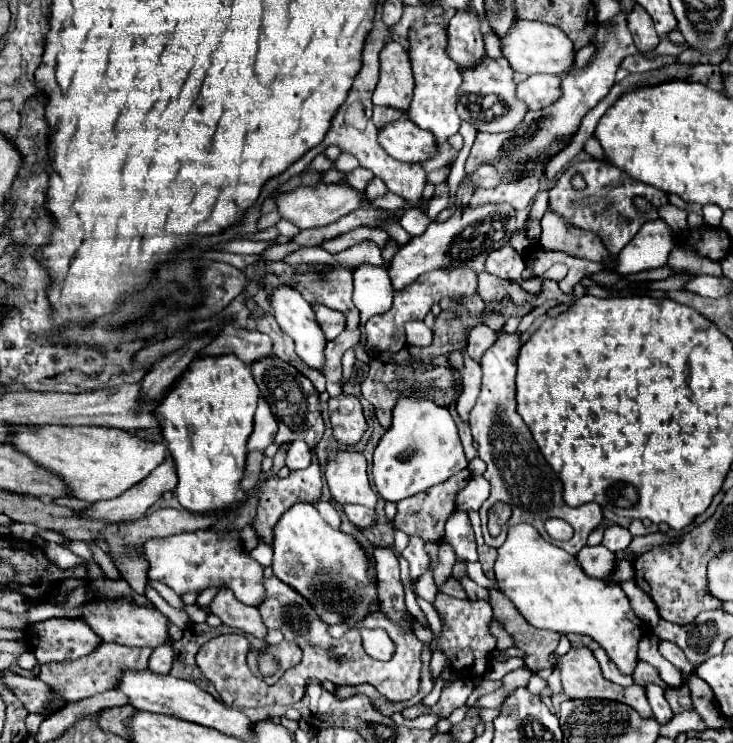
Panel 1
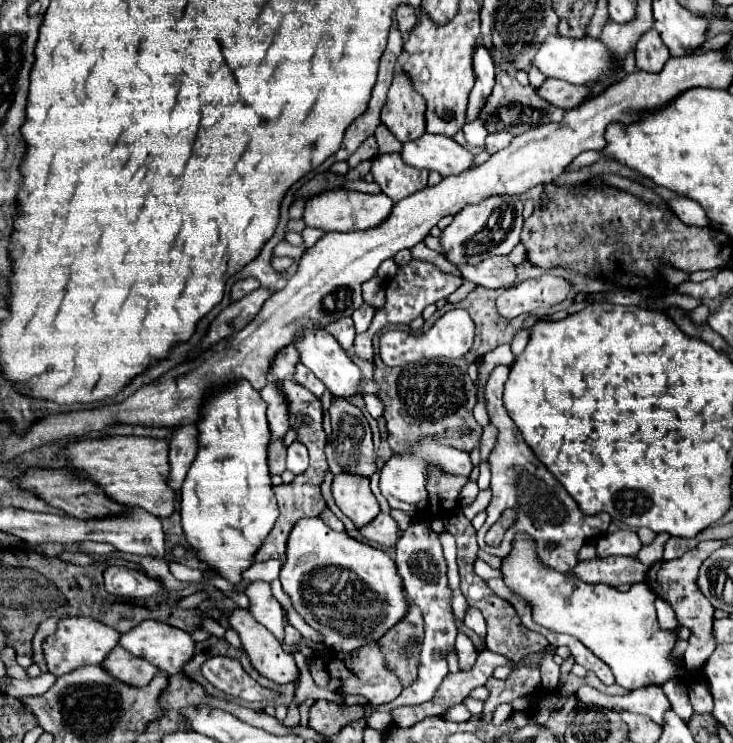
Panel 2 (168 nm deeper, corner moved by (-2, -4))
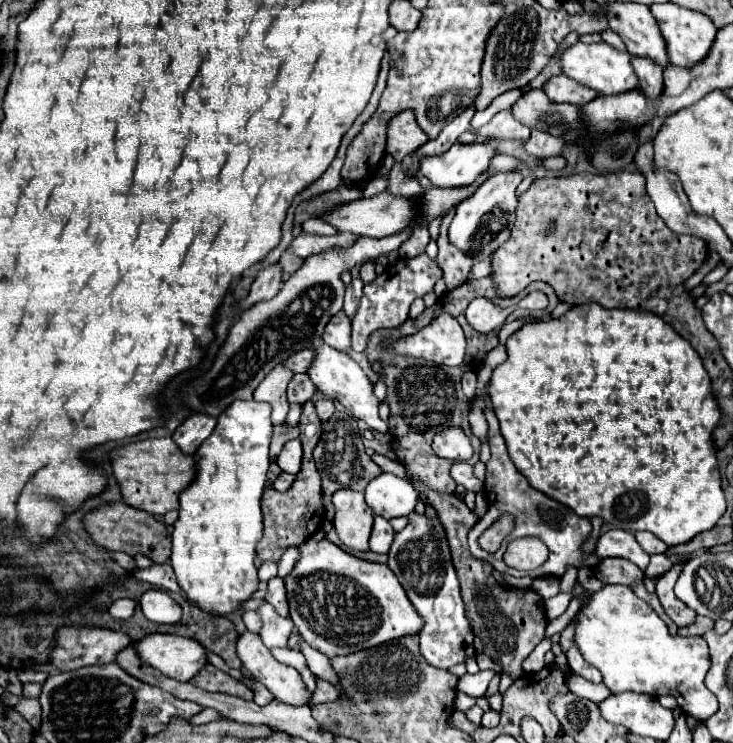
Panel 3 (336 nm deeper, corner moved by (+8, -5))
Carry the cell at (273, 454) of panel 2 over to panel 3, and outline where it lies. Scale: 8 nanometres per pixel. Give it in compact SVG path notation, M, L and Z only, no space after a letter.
M287 425L275 427L275 429L273 429L273 437L271 437L271 447L269 447L271 459L275 459L275 457L279 455L279 451L281 451L281 447L283 447L289 439L295 439L297 435L299 435L299 429L297 429L297 427L295 427L295 429L291 429L291 427L287 427Z

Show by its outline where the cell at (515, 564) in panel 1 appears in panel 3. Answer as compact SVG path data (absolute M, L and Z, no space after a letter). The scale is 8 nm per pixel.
M605 585L603 589L595 591L587 603L577 611L573 617L575 627L575 645L579 647L583 659L597 667L603 675L603 683L611 689L611 693L623 691L639 691L653 697L659 695L675 695L683 697L685 705L683 711L695 719L709 719L717 711L715 695L705 687L705 673L709 669L709 651L703 637L671 637L667 625L659 619L649 603L639 599L631 587L623 585Z

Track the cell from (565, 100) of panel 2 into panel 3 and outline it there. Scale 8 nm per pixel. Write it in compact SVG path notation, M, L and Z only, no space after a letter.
M565 75L551 77L543 85L543 91L555 103L571 103L577 107L581 107L585 101L591 101L593 97L597 97L597 95L593 95L593 89L587 89L583 85L575 85L575 81Z

